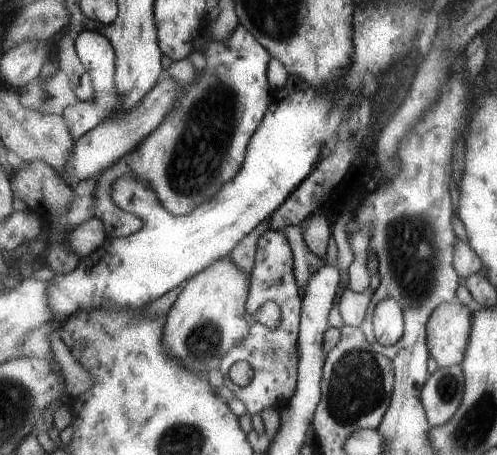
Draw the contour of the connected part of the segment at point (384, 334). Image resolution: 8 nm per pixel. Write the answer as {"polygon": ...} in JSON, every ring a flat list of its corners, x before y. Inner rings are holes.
{"polygon":[[386,298,375,312,376,339,385,347,393,347,405,335,405,311,397,299]]}

